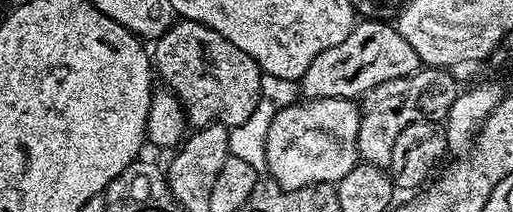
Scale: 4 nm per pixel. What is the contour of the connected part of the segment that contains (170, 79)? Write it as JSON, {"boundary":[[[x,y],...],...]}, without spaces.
{"boundary":[[[176,20],[160,38],[155,39],[154,70],[165,87],[179,98],[189,123],[199,128],[209,124],[219,124],[226,127],[241,126],[250,120],[250,115],[258,108],[260,99],[260,80],[262,71],[260,66],[242,48],[230,44],[226,36],[214,32],[214,28],[206,28],[201,22]]]}

